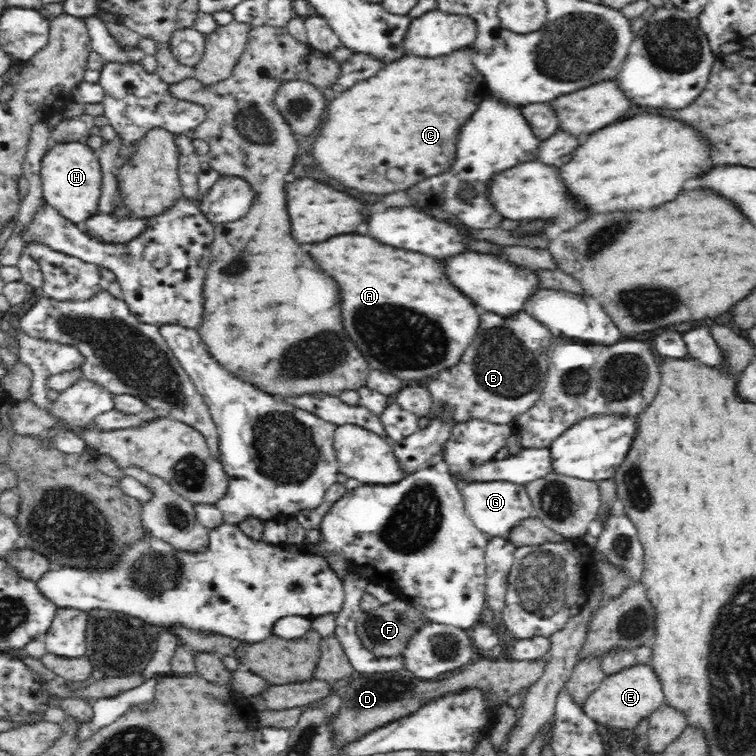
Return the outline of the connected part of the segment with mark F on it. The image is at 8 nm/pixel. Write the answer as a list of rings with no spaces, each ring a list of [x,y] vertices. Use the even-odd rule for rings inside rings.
[[[398,597],[392,602],[380,605],[377,609],[362,613],[357,620],[357,631],[366,648],[376,656],[404,656],[411,638],[422,630],[431,620],[420,612],[410,601]]]

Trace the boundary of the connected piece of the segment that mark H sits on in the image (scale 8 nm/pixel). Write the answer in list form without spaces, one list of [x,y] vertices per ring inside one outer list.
[[[84,140],[52,141],[40,162],[39,174],[46,203],[73,223],[86,221],[96,215],[96,202],[100,196],[103,179],[102,164],[96,151],[86,145]]]

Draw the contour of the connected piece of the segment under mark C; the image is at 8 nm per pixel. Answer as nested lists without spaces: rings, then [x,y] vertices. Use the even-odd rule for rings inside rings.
[[[467,48],[451,51],[449,54],[443,55],[437,58],[414,58],[414,57],[401,57],[396,61],[388,63],[386,68],[382,68],[376,76],[368,78],[368,80],[360,80],[356,84],[352,84],[348,90],[344,90],[338,98],[334,98],[328,108],[326,109],[326,116],[324,116],[324,122],[322,126],[318,128],[318,134],[314,136],[314,142],[312,142],[312,158],[314,158],[314,164],[320,168],[320,172],[350,188],[350,190],[358,190],[358,192],[370,192],[370,194],[388,194],[388,192],[396,192],[398,188],[404,188],[404,186],[412,186],[416,184],[418,180],[424,180],[428,176],[434,176],[434,174],[440,174],[442,170],[446,170],[446,166],[450,166],[450,158],[454,158],[454,150],[456,150],[456,138],[458,138],[458,130],[460,126],[470,118],[470,114],[478,108],[478,104],[482,100],[472,100],[472,98],[484,98],[486,96],[486,88],[484,88],[484,80],[482,75],[478,73],[471,62],[470,56],[471,50]],[[390,168],[398,168],[406,174],[404,178],[404,186],[400,186],[400,182],[392,182],[390,178],[386,178],[386,172]]]

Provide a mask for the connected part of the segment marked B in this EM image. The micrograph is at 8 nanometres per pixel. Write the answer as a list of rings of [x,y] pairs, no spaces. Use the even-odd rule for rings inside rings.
[[[478,310],[476,336],[466,347],[458,362],[434,374],[434,379],[426,384],[429,398],[426,416],[434,423],[462,424],[472,419],[494,424],[507,424],[520,414],[525,413],[541,397],[549,367],[549,348],[553,343],[552,331],[525,311],[512,315],[498,315]]]

